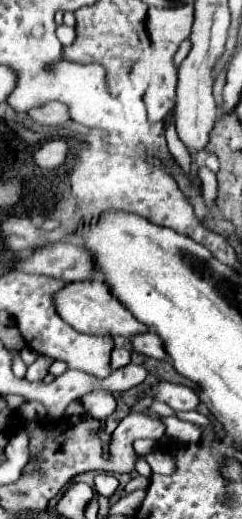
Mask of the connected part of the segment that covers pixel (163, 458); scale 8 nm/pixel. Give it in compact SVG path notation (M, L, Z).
M162 449L148 453L144 459L152 467L152 473L160 473L160 475L172 475L174 473L172 457L166 451L162 451Z

